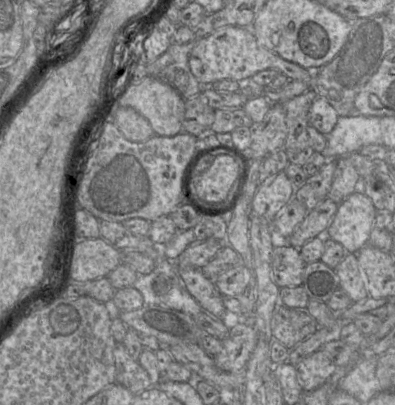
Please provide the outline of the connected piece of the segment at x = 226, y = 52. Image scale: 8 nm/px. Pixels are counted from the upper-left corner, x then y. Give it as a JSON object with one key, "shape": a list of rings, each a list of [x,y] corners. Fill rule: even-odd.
{"shape":[[[234,25],[219,28],[200,39],[189,54],[189,67],[202,86],[210,86],[214,82],[223,79],[246,83],[257,72],[265,69],[275,69],[287,76],[289,80],[304,82],[311,82],[314,73],[260,46],[251,28]]]}

